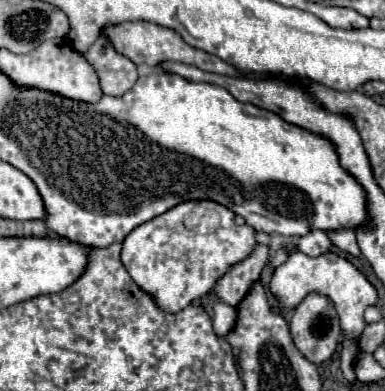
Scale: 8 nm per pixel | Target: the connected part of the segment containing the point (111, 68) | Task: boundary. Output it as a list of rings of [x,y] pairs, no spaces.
[[[103,34],[85,52],[85,58],[97,70],[103,94],[123,96],[127,90],[133,88],[137,80],[135,64],[129,58],[117,54]]]

